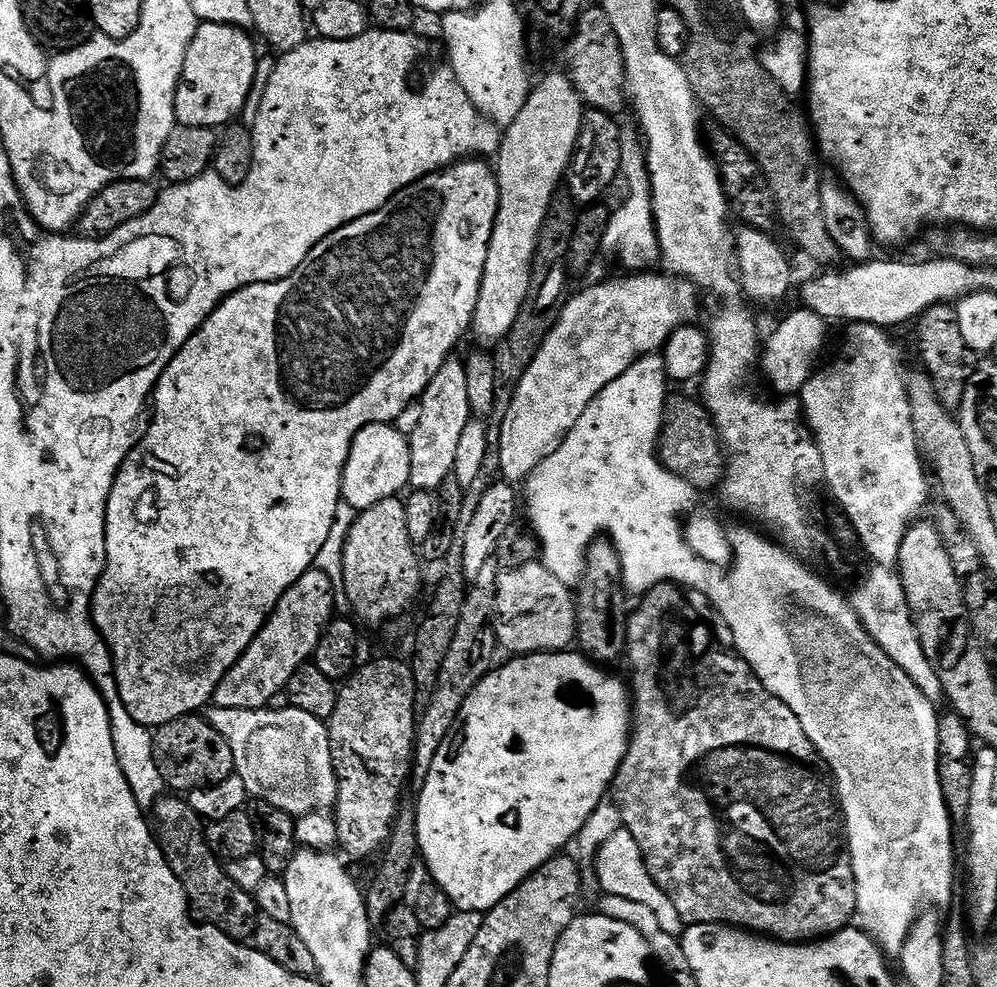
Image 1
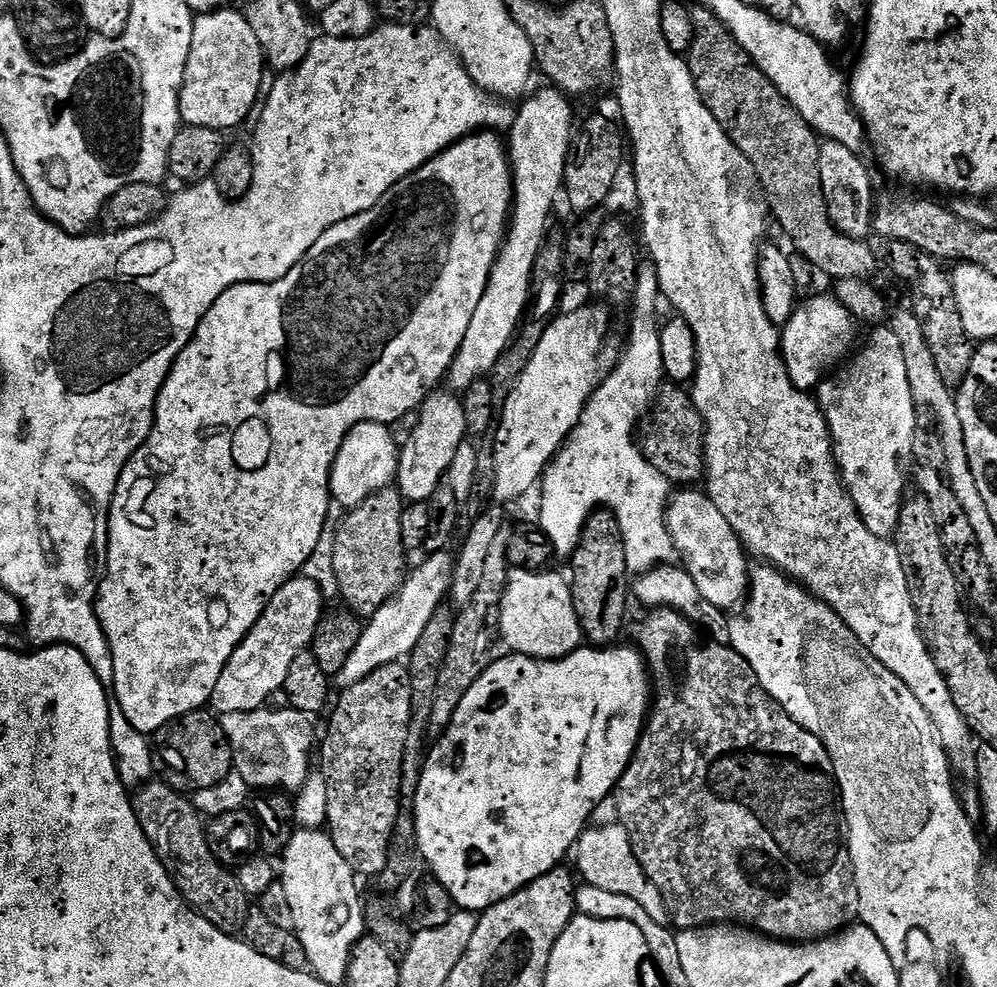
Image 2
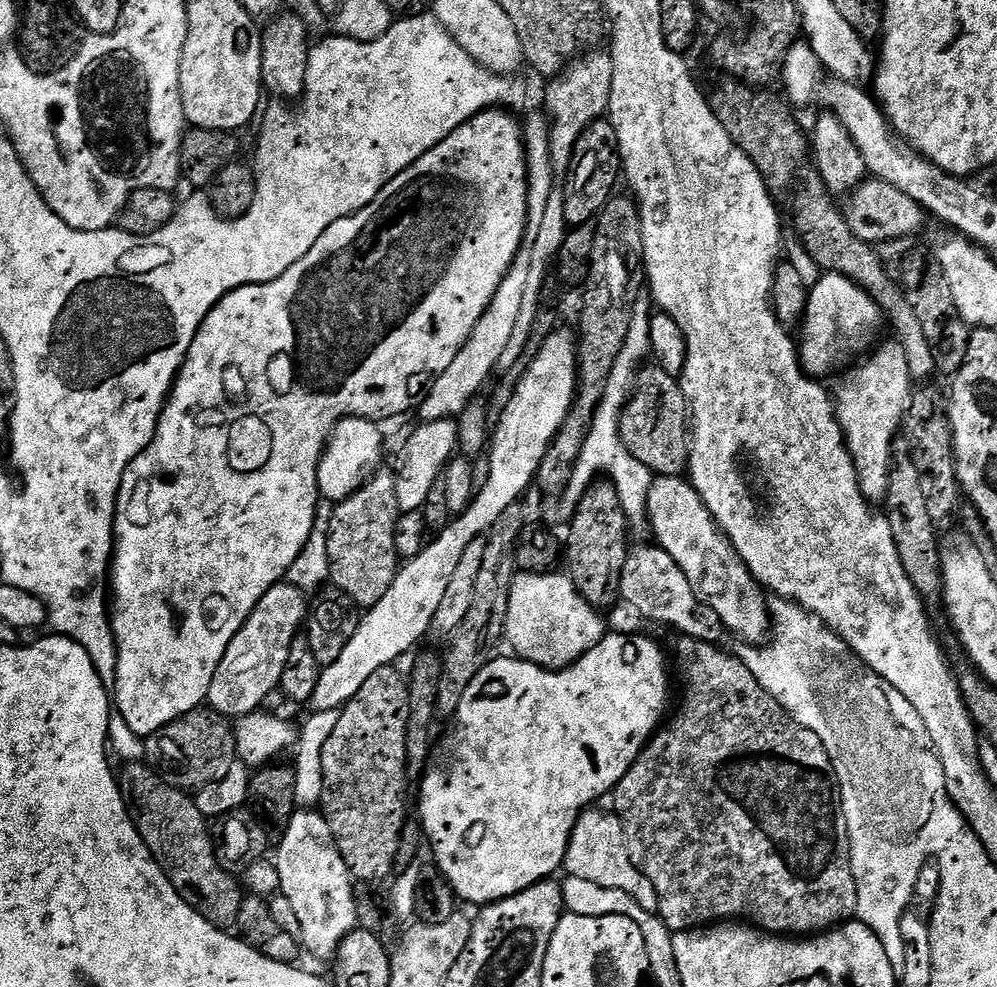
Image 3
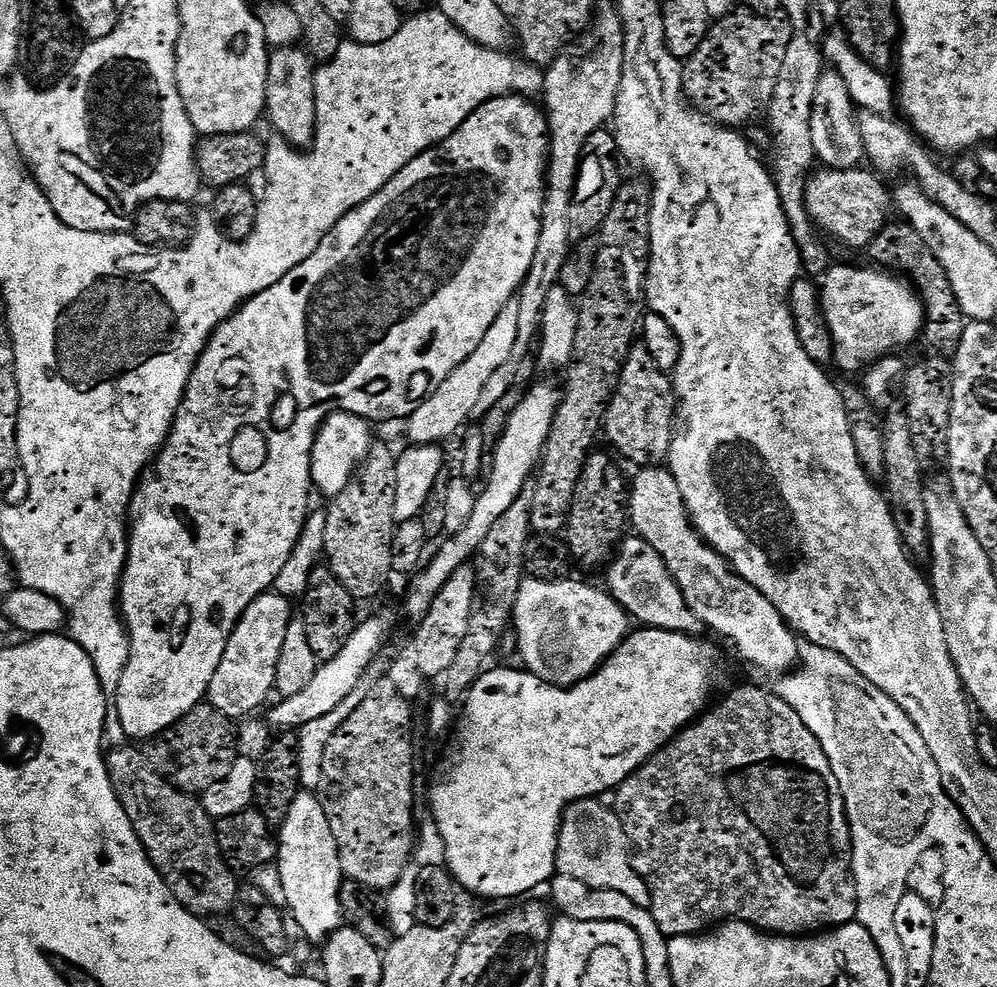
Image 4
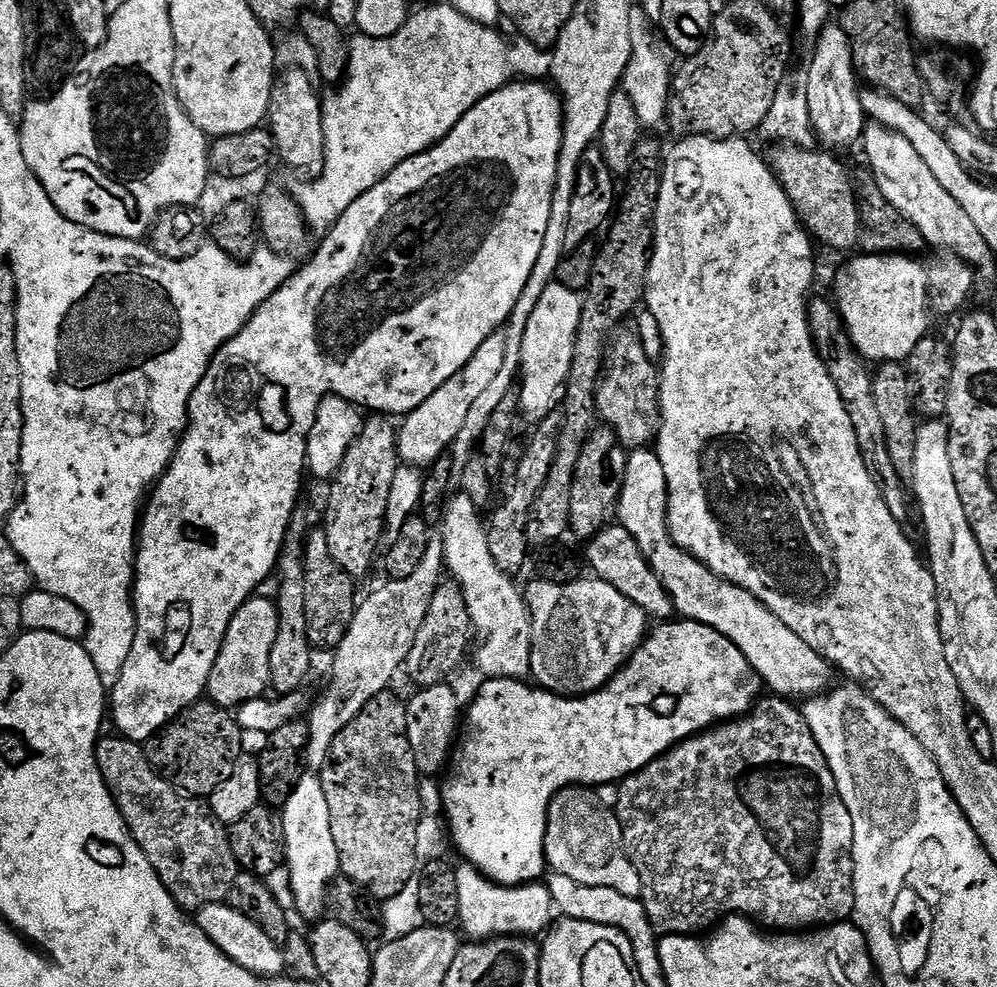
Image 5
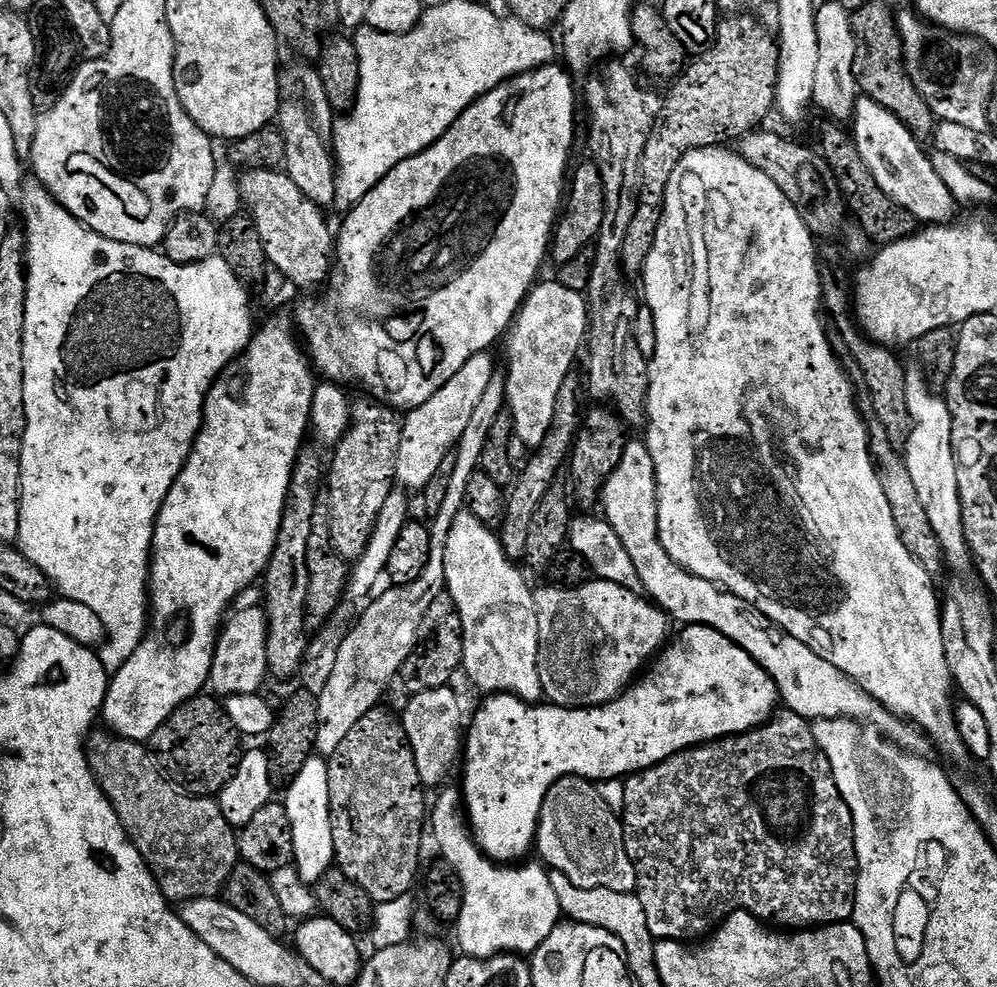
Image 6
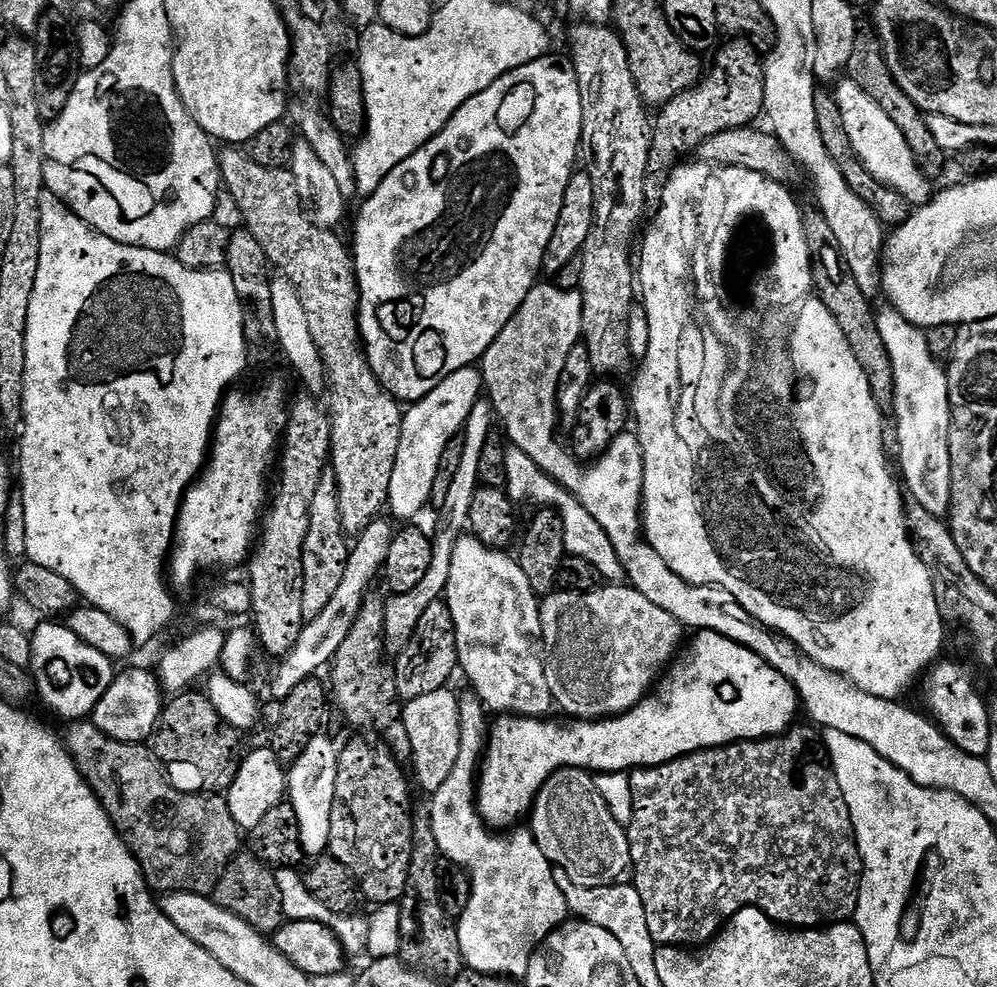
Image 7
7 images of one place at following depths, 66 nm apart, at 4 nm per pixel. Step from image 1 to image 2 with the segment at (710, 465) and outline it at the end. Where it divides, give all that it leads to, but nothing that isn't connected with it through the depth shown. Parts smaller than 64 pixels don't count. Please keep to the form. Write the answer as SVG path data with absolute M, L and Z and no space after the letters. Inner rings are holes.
M664 382L655 393L650 415L643 425L638 443L646 462L650 462L650 466L654 466L658 474L662 474L673 485L692 486L706 472L704 433L704 419L701 418L699 410L692 407L691 395L675 382Z

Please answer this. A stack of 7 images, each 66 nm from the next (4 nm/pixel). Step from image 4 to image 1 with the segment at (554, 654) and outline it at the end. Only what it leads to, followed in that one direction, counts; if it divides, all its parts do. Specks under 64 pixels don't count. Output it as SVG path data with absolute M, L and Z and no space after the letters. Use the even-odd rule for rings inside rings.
M540 562L501 571L496 578L494 631L499 647L509 648L512 654L559 652L567 649L576 638L576 605L569 585L554 578L554 574L550 574L550 570L546 570Z

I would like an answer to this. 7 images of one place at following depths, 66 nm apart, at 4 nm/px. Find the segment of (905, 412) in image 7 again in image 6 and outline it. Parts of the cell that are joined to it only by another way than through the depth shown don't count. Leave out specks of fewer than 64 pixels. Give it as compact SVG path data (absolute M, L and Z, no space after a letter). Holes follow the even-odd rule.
M909 367L906 374L906 406L910 406L910 418L912 429L908 443L903 445L902 455L906 466L910 470L910 478L914 481L914 487L918 489L918 499L926 509L930 518L930 526L934 526L934 534L938 534L938 540L944 551L944 563L949 569L956 572L972 572L974 561L972 551L968 548L964 527L962 526L962 502L958 494L958 470L954 462L954 450L952 449L952 415L948 409L948 401L943 395L932 396L929 381L924 381L926 374L923 367Z

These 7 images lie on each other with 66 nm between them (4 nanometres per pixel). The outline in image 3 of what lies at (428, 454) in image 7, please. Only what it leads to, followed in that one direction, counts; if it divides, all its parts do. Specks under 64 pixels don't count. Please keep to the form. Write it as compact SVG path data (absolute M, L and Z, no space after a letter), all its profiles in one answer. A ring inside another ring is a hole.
M520 250L512 268L502 278L490 306L486 306L482 318L478 318L478 326L474 326L470 338L462 346L462 350L458 350L454 362L450 362L450 366L446 366L446 370L442 370L442 374L436 377L428 395L420 403L418 415L421 416L421 421L453 419L462 410L466 410L469 402L481 395L480 387L493 378L498 358L509 344L510 334L518 323L518 313L522 310L522 298L526 294L526 282L529 278L530 251Z

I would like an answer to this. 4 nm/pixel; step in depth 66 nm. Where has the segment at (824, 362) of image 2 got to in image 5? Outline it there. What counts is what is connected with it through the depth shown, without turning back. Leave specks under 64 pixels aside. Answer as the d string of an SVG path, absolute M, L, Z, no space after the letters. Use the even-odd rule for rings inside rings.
M908 254L859 255L848 258L853 260L837 270L831 295L852 347L876 366L907 361L919 340L929 335L932 312L948 316L958 311L972 292L973 269L956 258L949 259L949 264L923 264Z

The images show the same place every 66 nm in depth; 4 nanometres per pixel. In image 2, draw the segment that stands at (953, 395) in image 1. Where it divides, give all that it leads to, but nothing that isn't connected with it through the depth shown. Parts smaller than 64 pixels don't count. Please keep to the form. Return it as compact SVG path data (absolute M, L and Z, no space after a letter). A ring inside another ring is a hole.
M892 242L887 247L888 264L892 267L893 274L912 283L912 292L916 295L914 311L918 322L922 322L922 334L926 338L926 346L930 346L938 374L942 374L942 382L959 386L968 377L974 344L968 339L966 326L962 326L962 314L958 314L958 298L952 289L951 275L941 261L918 250L918 246Z

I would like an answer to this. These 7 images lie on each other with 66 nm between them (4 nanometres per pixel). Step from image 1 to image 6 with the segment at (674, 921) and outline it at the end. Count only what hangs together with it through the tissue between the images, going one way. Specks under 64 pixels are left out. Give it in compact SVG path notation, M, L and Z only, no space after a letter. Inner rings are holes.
M567 776L554 786L546 794L542 802L542 814L536 831L535 851L540 851L539 859L551 871L566 874L574 886L582 886L586 890L618 890L619 892L637 891L636 867L626 850L624 841L624 825L621 817L606 802L602 802L602 794L598 794L596 784L581 776Z

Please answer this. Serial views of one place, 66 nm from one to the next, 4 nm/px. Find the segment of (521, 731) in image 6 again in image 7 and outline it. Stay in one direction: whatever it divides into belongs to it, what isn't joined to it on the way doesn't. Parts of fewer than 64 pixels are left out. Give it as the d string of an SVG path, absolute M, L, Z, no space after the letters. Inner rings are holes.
M700 630L693 636L696 637L689 642L688 649L686 649L686 644L683 651L673 659L663 675L657 679L652 691L641 698L640 702L633 706L629 712L623 712L621 716L614 716L603 720L582 720L576 718L571 722L564 722L568 724L559 724L558 721L552 720L553 718L501 715L499 719L497 719L500 721L498 721L497 724L495 721L495 723L491 725L488 734L488 746L484 754L482 767L478 773L476 806L480 809L480 817L483 818L484 823L493 830L501 830L500 828L508 830L513 826L519 825L521 821L523 821L520 819L522 819L523 816L525 819L525 817L531 813L532 806L536 802L536 796L542 790L542 786L559 768L586 768L593 774L602 772L628 772L629 770L638 768L653 768L659 764L669 764L671 760L677 760L679 756L688 756L691 752L700 752L703 748L722 748L725 744L734 744L741 740L767 740L769 736L780 736L797 723L796 708L798 712L798 697L794 686L785 676L778 674L778 670L774 670L774 666L767 664L757 652L752 652L745 644L739 644L733 640L728 640L717 632Z

